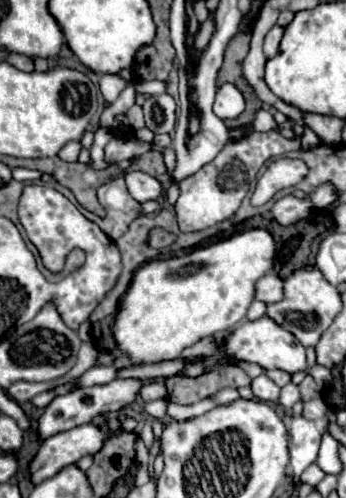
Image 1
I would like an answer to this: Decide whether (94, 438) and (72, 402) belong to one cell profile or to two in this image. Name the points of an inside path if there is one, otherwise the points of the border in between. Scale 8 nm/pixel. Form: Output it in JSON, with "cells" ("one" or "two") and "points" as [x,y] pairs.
{"cells":"two","points":[[40,442],[53,437],[53,435],[57,435],[57,433],[69,431],[69,429],[79,427],[79,425],[93,422]]}

